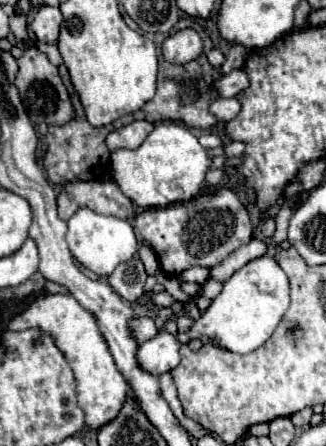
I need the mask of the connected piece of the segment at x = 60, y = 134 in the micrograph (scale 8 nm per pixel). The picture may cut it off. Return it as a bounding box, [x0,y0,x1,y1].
[44,64,116,185]

